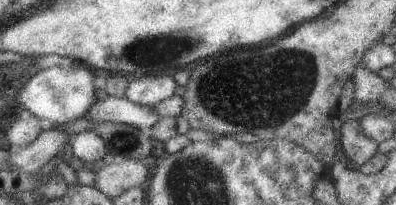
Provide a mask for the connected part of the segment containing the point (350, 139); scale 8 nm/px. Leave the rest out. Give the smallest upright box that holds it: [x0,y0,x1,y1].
[338,119,378,166]

